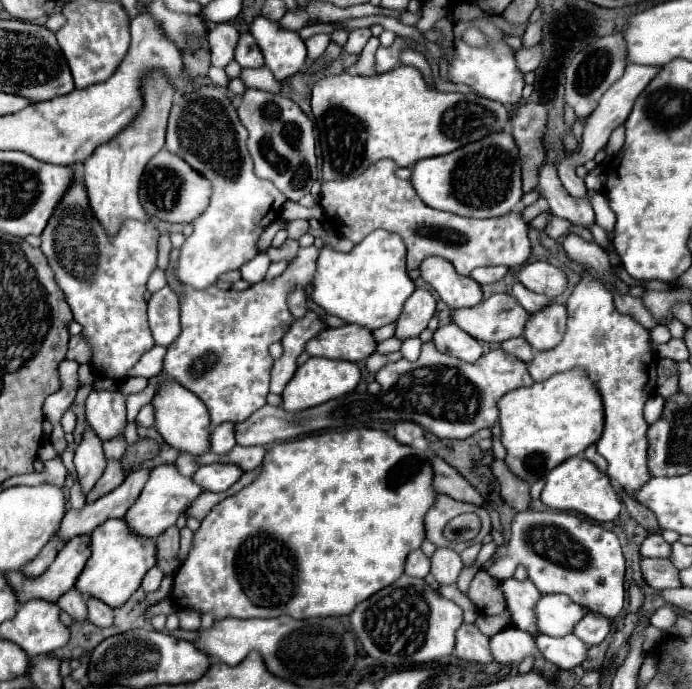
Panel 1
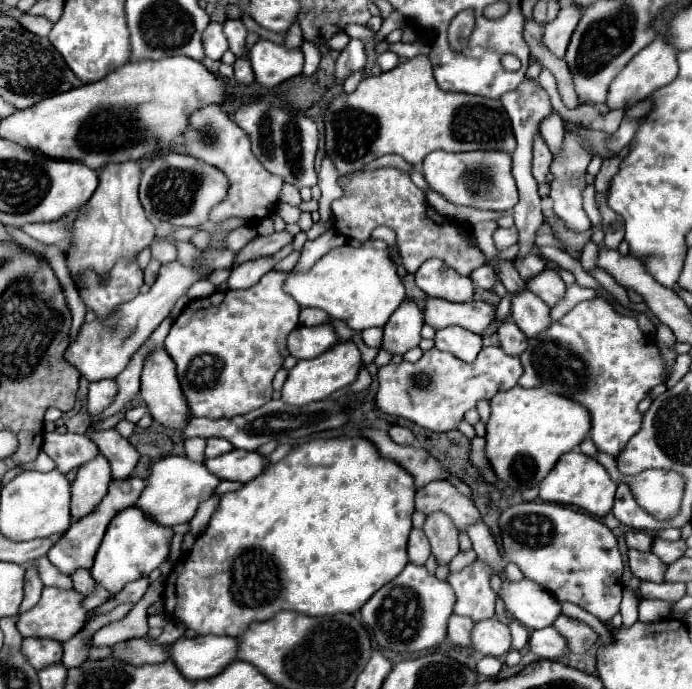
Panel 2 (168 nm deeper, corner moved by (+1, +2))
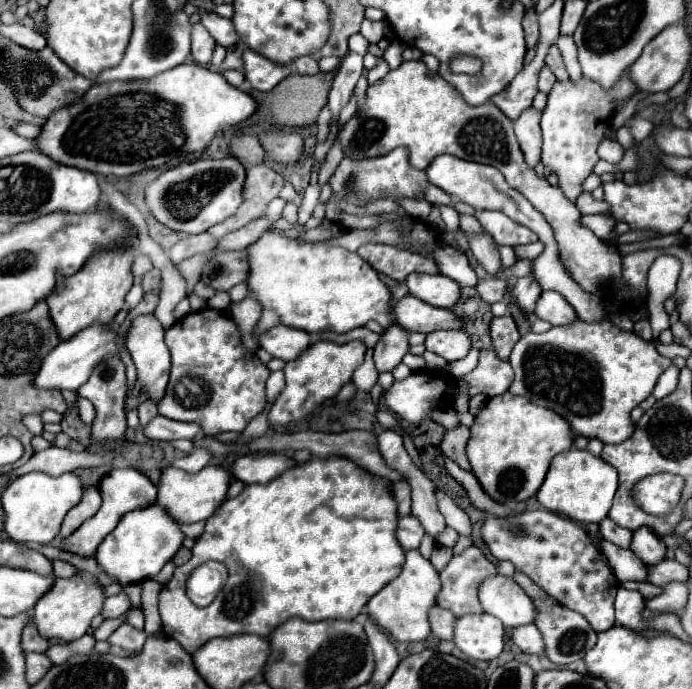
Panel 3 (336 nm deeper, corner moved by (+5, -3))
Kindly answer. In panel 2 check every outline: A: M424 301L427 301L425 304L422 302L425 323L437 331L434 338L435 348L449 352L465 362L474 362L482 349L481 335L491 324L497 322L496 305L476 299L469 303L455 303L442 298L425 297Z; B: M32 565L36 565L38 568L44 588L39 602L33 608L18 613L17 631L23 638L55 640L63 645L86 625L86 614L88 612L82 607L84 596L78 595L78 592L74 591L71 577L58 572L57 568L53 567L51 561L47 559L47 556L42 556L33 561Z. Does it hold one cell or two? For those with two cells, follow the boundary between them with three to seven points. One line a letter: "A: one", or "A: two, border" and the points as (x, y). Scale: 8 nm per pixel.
A: two, border (436, 330), (448, 325), (458, 325), (480, 335)
B: two, border (44, 587), (53, 586), (59, 587), (62, 590), (72, 589)

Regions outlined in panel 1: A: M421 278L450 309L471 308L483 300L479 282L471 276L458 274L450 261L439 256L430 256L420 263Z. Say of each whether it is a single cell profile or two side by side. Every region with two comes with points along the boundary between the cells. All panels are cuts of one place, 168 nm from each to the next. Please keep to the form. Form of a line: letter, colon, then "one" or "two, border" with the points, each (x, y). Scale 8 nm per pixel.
A: one

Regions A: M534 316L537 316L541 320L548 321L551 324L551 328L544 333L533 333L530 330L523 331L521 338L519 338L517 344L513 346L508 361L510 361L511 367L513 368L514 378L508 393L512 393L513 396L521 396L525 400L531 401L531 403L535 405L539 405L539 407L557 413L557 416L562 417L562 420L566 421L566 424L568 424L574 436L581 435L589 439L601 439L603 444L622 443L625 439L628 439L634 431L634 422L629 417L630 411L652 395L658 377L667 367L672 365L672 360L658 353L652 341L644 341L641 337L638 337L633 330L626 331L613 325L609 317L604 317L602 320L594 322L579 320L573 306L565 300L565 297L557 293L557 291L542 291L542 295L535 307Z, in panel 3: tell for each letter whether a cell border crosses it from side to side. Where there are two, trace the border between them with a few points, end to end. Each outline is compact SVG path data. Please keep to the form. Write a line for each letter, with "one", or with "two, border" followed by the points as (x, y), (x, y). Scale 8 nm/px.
A: two, border (578, 319), (569, 324), (551, 326)

